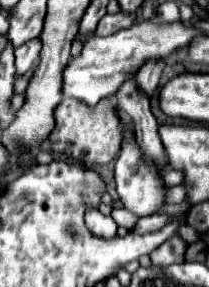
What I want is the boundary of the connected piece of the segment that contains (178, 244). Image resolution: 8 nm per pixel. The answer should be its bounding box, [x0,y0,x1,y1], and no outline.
[151,233,187,265]

